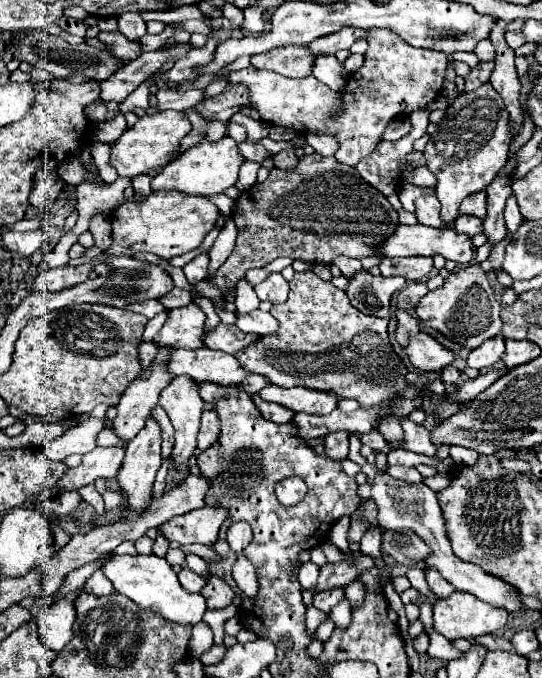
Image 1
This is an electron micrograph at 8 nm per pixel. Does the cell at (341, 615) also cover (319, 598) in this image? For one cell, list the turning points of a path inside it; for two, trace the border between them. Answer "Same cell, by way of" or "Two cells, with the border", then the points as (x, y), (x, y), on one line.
Two cells, with the border (328, 616), (330, 614), (330, 611), (334, 608), (334, 605), (339, 604), (339, 602), (343, 598), (345, 598)

